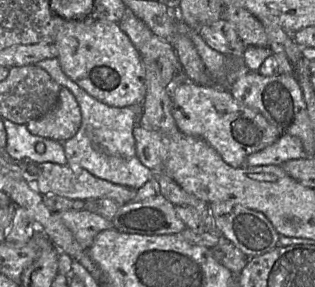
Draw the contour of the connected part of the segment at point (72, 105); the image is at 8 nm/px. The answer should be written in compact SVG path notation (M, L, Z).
M61 87L59 97L54 108L40 118L27 122L27 129L33 134L64 143L72 138L80 128L82 121L80 106L73 93L66 87Z

